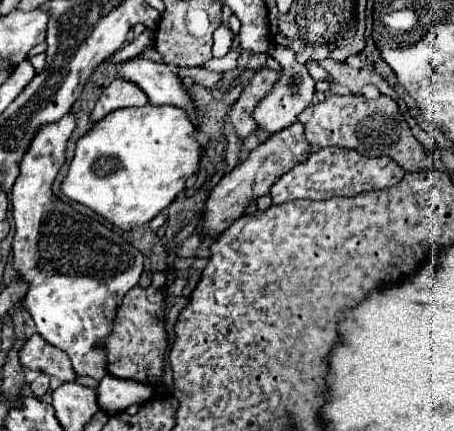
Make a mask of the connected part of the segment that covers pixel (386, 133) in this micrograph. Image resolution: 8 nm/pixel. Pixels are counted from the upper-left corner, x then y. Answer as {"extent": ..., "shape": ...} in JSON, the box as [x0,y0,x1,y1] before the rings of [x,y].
{"extent":[304,94,430,172],"shape":[[[360,94],[328,96],[312,106],[312,112],[304,122],[304,134],[312,150],[324,146],[344,146],[364,156],[390,156],[406,172],[418,172],[430,166],[424,146],[412,136],[404,116],[390,96],[380,96],[376,100],[368,100]]]}

